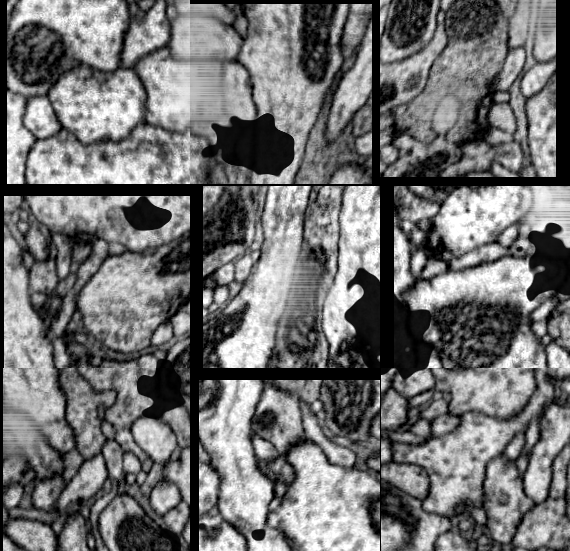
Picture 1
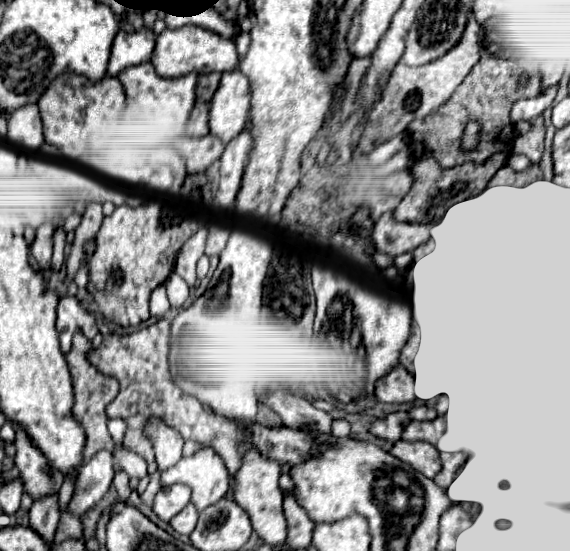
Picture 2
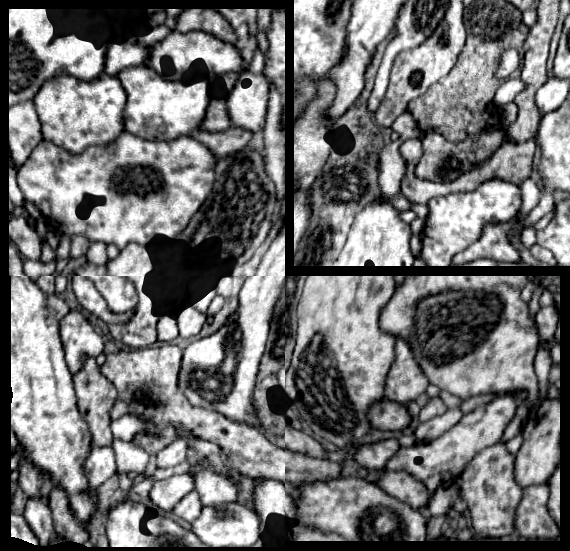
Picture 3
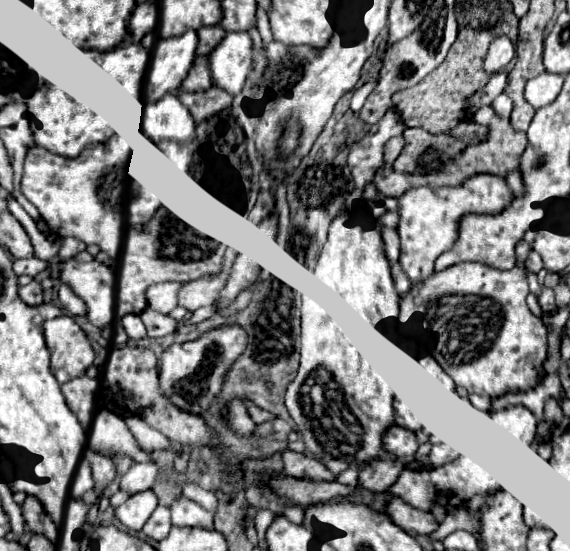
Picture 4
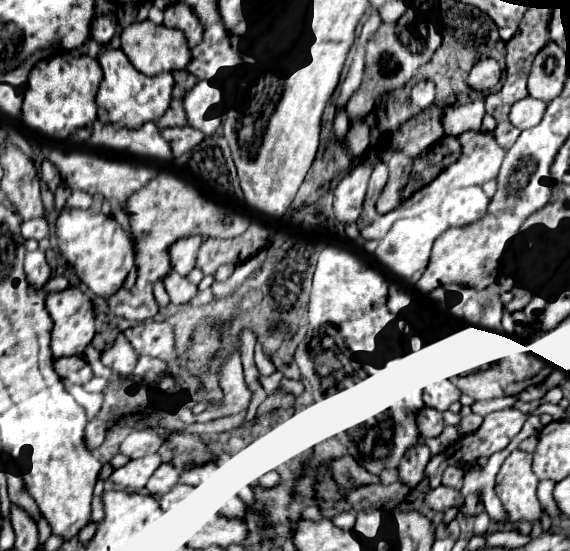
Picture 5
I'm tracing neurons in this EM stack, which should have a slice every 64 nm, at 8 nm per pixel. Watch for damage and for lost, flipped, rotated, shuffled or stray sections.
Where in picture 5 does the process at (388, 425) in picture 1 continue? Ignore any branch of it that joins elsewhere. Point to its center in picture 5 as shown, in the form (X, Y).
(430, 422)

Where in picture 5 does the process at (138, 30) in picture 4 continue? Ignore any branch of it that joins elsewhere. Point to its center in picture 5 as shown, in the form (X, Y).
(103, 29)

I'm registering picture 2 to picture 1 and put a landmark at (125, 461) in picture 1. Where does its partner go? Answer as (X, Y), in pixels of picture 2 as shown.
(129, 463)

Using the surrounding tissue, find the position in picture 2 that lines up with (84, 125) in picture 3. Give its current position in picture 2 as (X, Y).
(81, 125)

